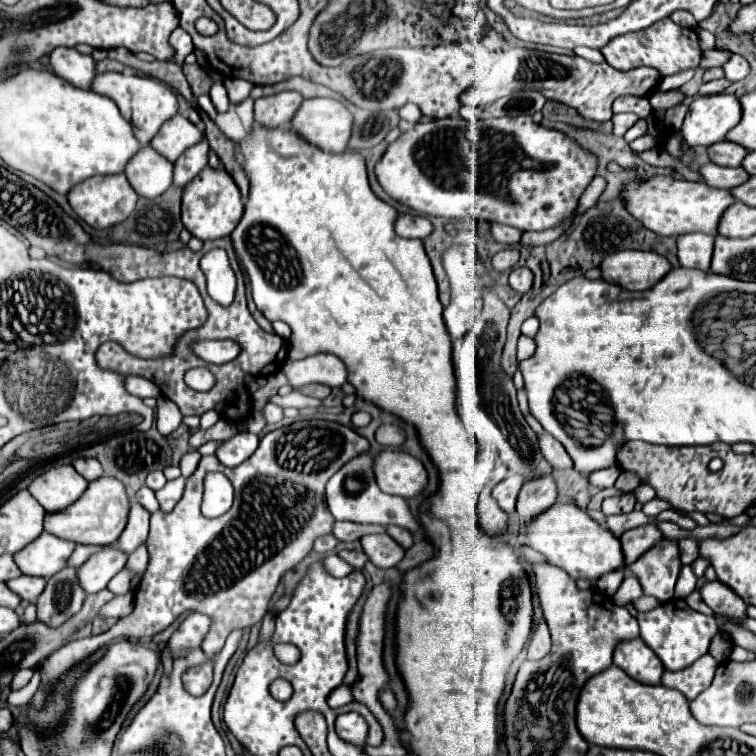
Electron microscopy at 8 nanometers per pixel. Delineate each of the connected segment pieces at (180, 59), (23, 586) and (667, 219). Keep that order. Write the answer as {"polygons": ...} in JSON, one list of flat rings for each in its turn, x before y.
{"polygons":[[[180,26,172,32,172,36,170,36,170,44,172,44,174,52,176,52,176,56,172,58,172,62,178,62,178,64,184,64,186,54,190,54,190,52,194,50,194,44,192,44,190,34,184,32]],[[20,576,20,578,8,580,6,584,8,584,8,588,12,592,16,592,26,602,34,602,46,588,46,580,44,578,32,578,32,576]],[[656,176,644,182,632,182,622,192,630,214,640,220,646,228,660,236,682,236,690,232,702,232,718,236,718,224,728,206,736,200,728,190,712,188,704,182,674,180,670,176]]]}

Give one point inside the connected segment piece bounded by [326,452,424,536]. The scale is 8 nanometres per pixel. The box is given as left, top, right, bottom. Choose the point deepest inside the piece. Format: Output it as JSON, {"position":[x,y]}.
{"position":[352,494]}

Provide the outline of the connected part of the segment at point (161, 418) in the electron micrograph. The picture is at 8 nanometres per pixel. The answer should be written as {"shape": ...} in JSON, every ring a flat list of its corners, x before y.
{"shape":[[160,396,158,398,158,410,156,410,156,426,158,426,158,430,164,436,168,436,180,424,182,424,182,414,180,414,178,406,172,400,168,400,166,396]]}

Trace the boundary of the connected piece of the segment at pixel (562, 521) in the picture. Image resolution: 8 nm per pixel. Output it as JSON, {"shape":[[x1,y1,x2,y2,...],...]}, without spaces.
{"shape":[[554,504,544,514,536,516,522,534,522,542,542,552,550,564,566,570,574,580,598,580,608,572,624,568,620,540,574,504]]}

